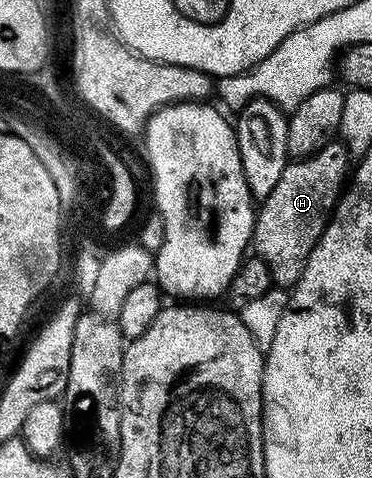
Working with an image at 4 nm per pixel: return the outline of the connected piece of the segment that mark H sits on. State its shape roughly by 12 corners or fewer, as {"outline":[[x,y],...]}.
{"outline":[[342,142],[292,159],[258,205],[254,255],[301,278],[344,191]]}

